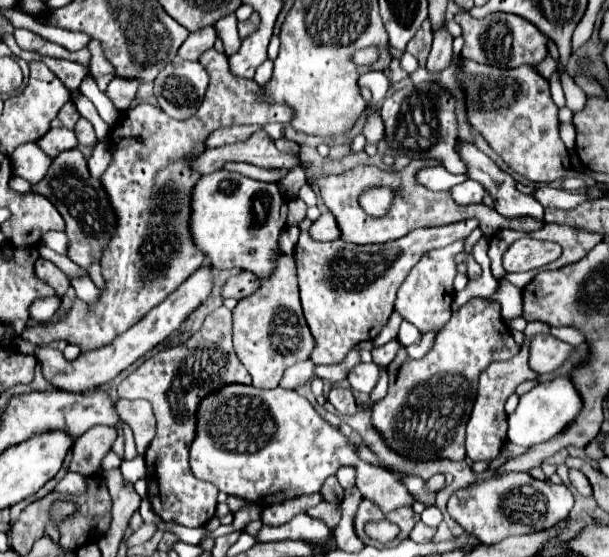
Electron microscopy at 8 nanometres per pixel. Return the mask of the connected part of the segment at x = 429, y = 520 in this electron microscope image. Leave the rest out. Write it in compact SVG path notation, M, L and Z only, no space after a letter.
M426 508L422 512L422 522L428 526L438 526L442 522L442 512L438 508Z

